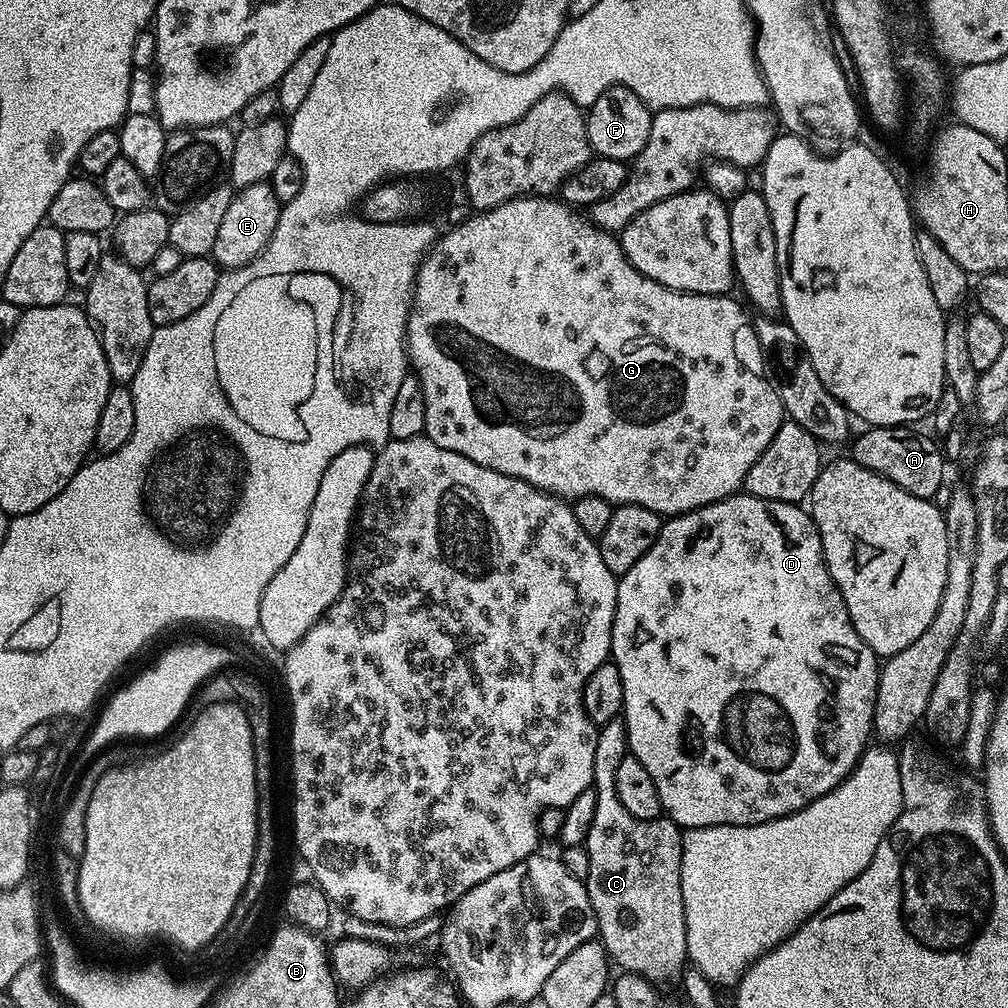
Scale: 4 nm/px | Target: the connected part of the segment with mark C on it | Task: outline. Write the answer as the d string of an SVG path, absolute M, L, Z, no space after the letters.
M617 718L599 725L596 733L596 745L594 746L594 778L592 787L596 790L596 801L594 802L594 818L588 827L588 839L586 847L588 857L590 858L590 870L588 871L588 893L590 894L590 906L594 906L596 915L596 931L598 939L604 946L608 959L613 965L617 964L617 969L634 974L642 974L642 978L652 981L657 986L664 986L667 980L681 979L682 973L688 960L688 943L686 942L686 914L684 913L684 903L682 902L682 882L680 881L680 871L682 870L682 842L684 837L680 825L667 818L657 818L654 820L643 820L634 818L622 802L618 802L618 790L614 790L614 773L618 771L618 762L622 762L624 756L629 755L628 750L628 727L624 724L623 719Z

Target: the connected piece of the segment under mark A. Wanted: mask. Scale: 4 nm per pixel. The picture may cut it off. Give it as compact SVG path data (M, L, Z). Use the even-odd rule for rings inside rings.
M868 426L860 437L857 435L851 441L850 458L858 462L858 466L866 466L874 474L902 486L910 494L923 500L932 500L935 492L944 484L944 466L946 459L941 451L941 445L928 436L923 436L912 426L893 426L882 428ZM856 440L856 441L855 441Z

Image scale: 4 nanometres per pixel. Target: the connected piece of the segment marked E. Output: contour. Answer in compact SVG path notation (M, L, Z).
M271 183L251 184L239 189L238 194L232 197L226 215L222 217L222 227L218 230L218 238L214 238L211 259L224 270L245 268L270 242L278 227L281 207L280 199L274 194Z

